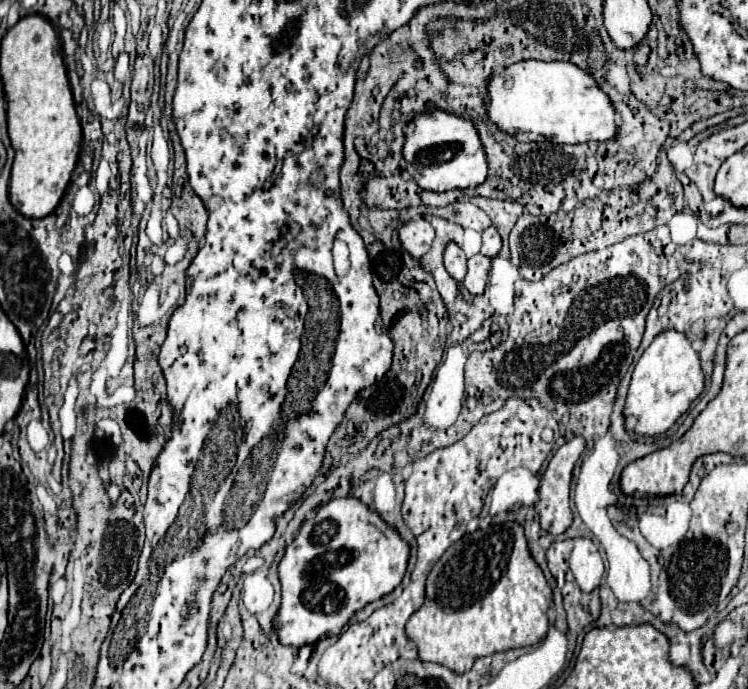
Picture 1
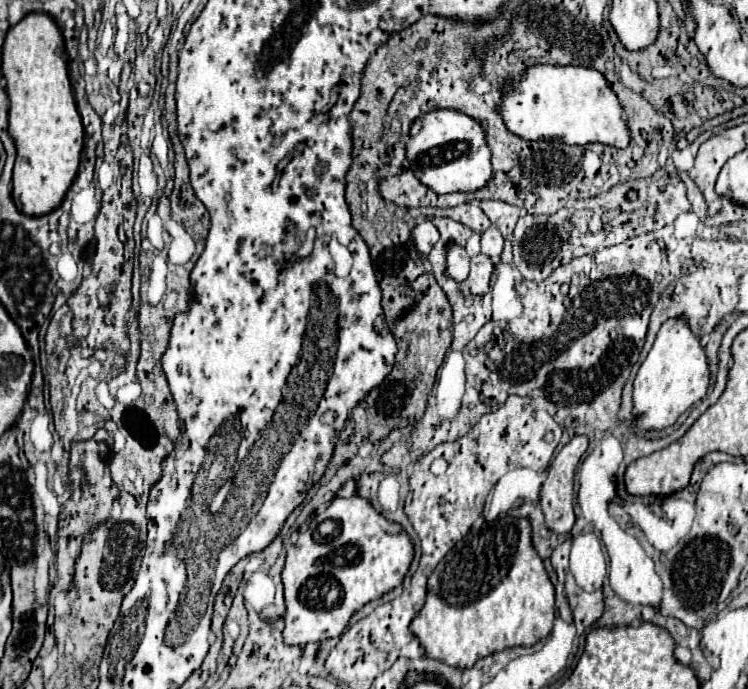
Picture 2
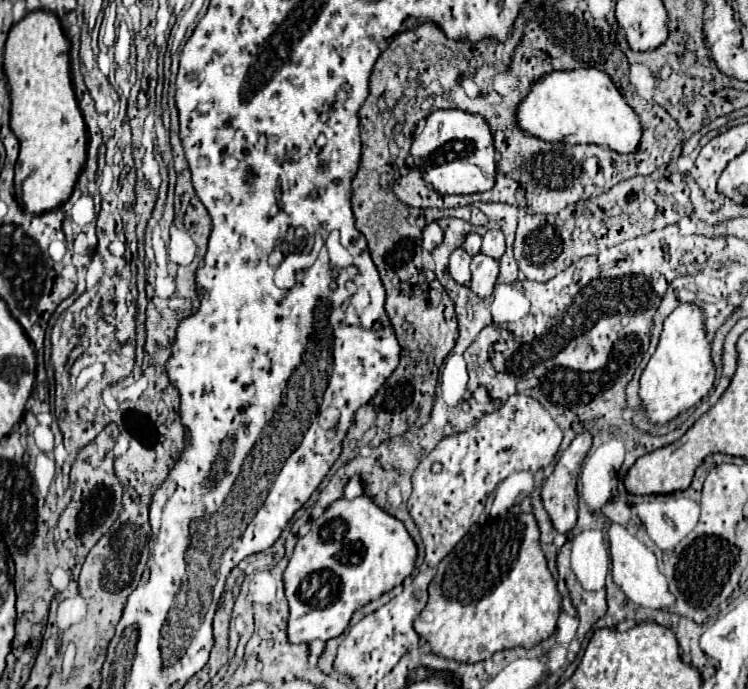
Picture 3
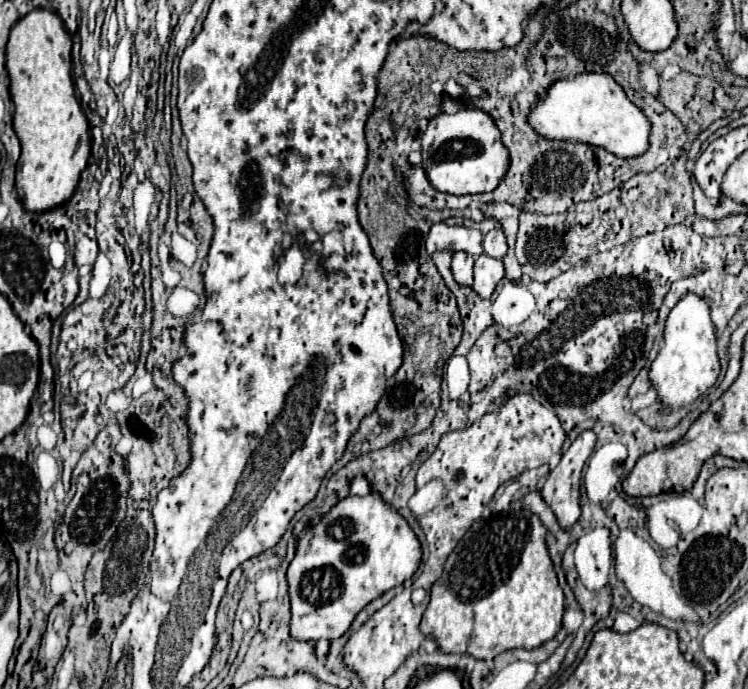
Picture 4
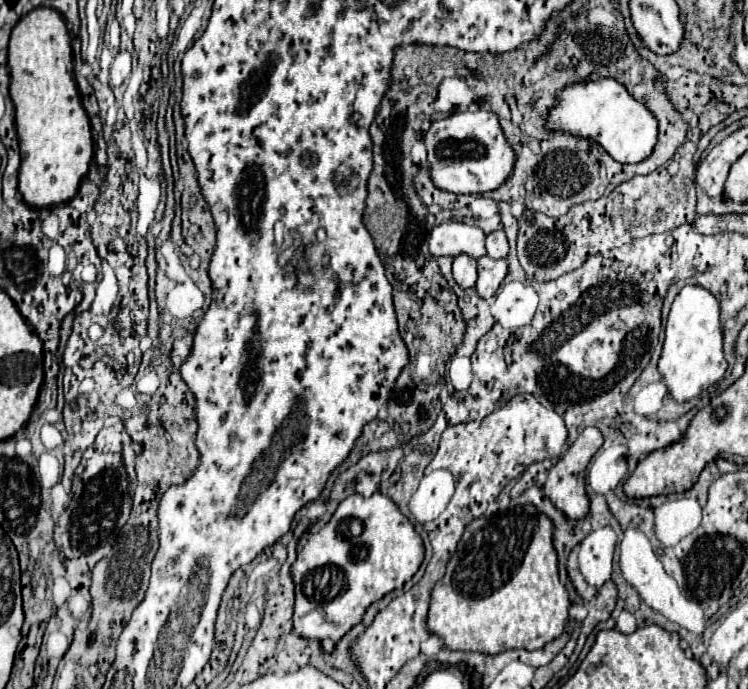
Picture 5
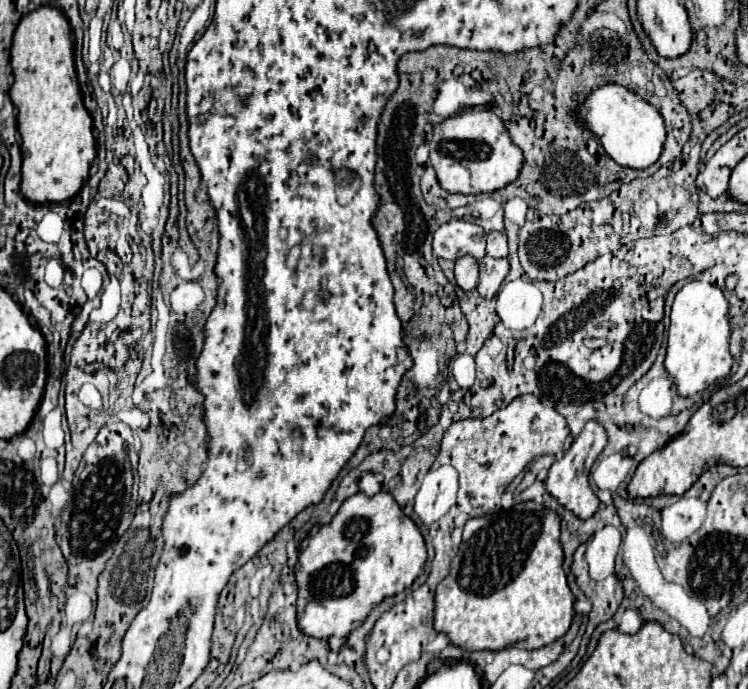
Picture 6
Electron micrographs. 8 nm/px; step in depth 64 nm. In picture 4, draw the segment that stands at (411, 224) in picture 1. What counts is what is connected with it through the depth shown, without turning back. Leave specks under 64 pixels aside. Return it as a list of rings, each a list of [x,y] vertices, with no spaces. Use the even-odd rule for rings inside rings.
[[[444,222],[432,224],[428,236],[426,236],[426,250],[428,254],[436,250],[452,248],[452,252],[468,252],[472,256],[482,254],[482,232],[474,228],[464,226],[448,226]]]

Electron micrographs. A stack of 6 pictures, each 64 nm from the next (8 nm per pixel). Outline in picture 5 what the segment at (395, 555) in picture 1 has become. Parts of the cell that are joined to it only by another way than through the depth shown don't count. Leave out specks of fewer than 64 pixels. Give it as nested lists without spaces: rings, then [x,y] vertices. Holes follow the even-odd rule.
[[[374,492],[370,498],[352,494],[340,502],[334,516],[318,532],[310,532],[306,544],[298,550],[290,574],[294,580],[294,632],[310,640],[340,640],[354,624],[358,624],[366,608],[380,600],[384,594],[402,588],[420,568],[424,558],[422,538],[410,524],[410,520],[396,508],[388,496]]]

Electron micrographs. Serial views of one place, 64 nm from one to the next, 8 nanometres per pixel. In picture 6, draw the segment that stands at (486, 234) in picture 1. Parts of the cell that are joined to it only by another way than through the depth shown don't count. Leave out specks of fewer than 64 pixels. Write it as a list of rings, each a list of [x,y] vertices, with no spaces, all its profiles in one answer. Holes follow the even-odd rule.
[[[490,232],[490,234],[488,234],[486,252],[488,252],[488,256],[492,256],[492,258],[506,258],[506,256],[508,256],[506,234],[504,234],[504,232]]]

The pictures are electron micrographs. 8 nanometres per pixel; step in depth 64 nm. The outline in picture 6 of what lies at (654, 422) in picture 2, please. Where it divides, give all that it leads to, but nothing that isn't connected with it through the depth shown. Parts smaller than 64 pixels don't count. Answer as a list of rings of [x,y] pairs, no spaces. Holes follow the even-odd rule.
[[[692,280],[688,282],[674,298],[670,312],[668,344],[664,368],[672,378],[678,396],[694,396],[708,388],[708,384],[724,378],[732,368],[732,356],[728,352],[730,340],[730,320],[728,320],[728,302],[724,292],[708,282]]]

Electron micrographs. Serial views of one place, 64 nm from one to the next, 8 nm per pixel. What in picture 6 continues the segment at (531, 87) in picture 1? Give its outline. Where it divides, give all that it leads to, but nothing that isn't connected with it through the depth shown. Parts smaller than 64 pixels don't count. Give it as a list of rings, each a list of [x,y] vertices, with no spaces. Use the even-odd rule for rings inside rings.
[[[604,84],[594,88],[574,108],[574,118],[600,138],[608,156],[620,166],[642,170],[660,158],[662,144],[666,140],[666,128],[660,112],[620,84]]]

